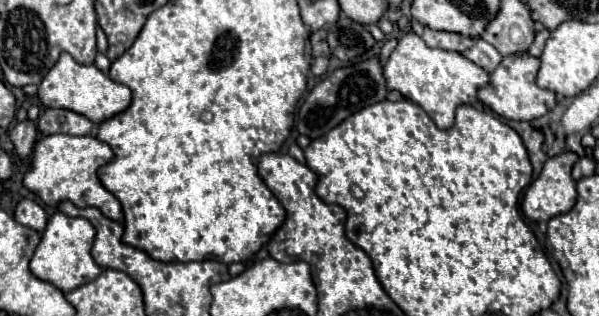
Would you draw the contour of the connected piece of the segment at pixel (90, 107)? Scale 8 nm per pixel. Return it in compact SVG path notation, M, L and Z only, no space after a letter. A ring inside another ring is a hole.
M66 52L60 54L58 62L52 66L52 70L46 74L46 78L42 78L38 96L40 96L40 102L44 106L48 106L48 108L66 108L66 110L78 112L78 114L90 118L94 124L120 114L132 102L132 92L130 92L128 86L116 84L104 72L100 72L96 66L78 64Z

